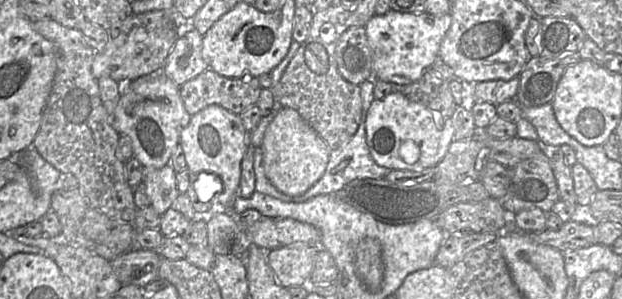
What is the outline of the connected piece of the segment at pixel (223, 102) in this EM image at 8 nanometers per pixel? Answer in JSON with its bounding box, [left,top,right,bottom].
[180,69,261,116]

